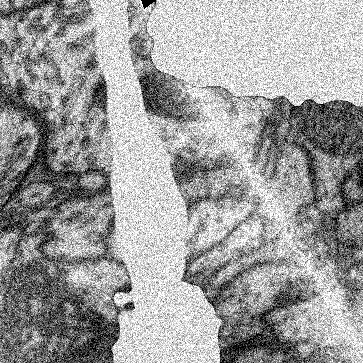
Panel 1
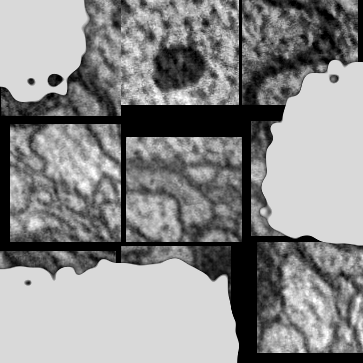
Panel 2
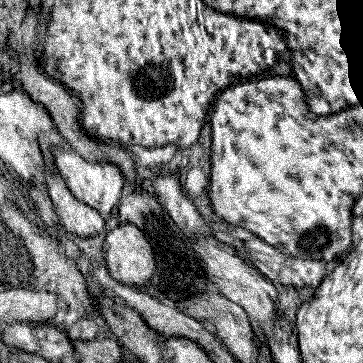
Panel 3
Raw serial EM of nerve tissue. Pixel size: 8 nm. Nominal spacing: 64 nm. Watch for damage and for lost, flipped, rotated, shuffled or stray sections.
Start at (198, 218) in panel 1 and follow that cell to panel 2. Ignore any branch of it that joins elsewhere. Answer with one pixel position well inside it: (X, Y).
(155, 216)

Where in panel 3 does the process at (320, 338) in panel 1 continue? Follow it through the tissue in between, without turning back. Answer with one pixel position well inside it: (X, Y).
(10, 305)

